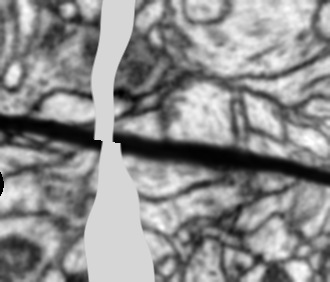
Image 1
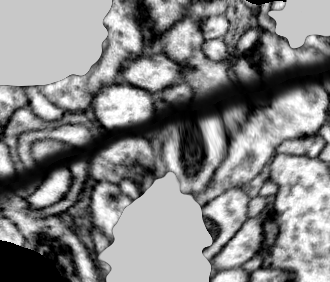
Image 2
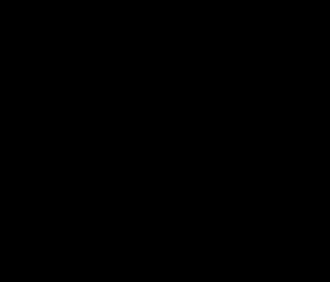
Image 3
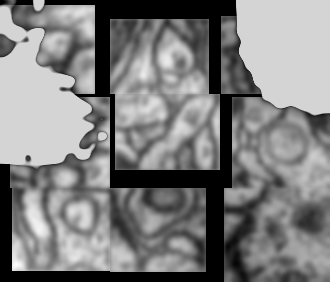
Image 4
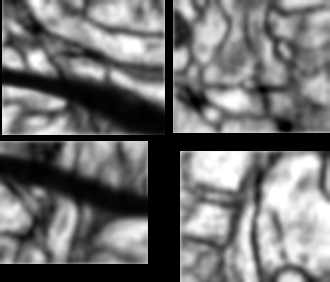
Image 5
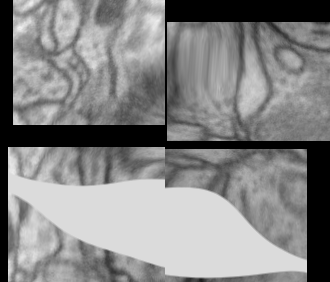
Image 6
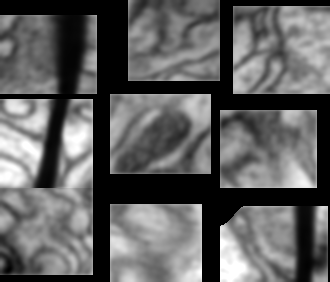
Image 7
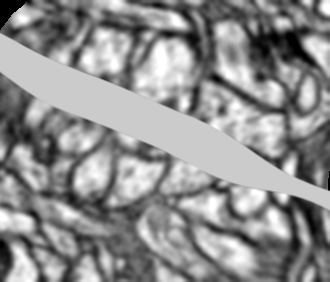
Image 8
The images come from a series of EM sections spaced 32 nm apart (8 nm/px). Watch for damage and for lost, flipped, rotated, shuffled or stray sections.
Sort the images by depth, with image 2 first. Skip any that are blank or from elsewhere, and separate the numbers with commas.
2, 4, 7, 6, 1, 5, 8

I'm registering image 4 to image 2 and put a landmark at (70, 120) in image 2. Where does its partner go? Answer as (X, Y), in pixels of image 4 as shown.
(160, 239)

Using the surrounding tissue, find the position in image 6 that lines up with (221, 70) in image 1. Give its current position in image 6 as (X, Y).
(237, 165)

